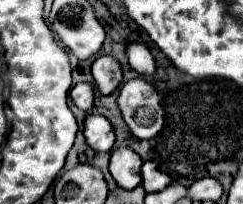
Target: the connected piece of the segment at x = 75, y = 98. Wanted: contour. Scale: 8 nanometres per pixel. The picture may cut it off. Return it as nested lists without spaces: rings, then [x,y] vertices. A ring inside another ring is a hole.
[[[80,82],[76,84],[72,90],[70,90],[70,98],[72,102],[80,108],[80,110],[90,110],[92,108],[92,102],[94,102],[94,90],[88,82]]]

